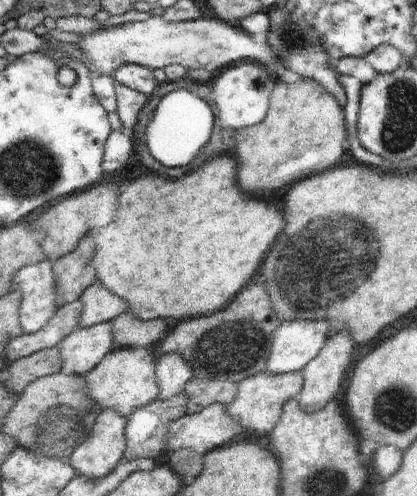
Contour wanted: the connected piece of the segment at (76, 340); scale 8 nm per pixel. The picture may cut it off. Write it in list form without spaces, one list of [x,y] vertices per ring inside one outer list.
[[[111,321],[91,327],[78,326],[59,344],[63,358],[61,372],[86,375],[114,350],[114,344]]]

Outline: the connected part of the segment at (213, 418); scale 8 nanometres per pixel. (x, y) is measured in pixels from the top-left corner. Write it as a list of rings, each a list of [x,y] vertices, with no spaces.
[[[214,403],[169,424],[167,451],[190,449],[204,455],[232,442],[242,429],[240,419],[230,416],[223,404]]]

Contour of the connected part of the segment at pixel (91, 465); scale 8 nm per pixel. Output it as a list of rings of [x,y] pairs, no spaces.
[[[102,409],[91,435],[70,456],[71,465],[91,479],[110,475],[126,454],[127,417],[116,409]]]

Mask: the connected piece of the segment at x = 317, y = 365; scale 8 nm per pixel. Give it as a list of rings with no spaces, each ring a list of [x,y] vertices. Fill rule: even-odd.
[[[348,331],[334,333],[324,343],[319,355],[303,368],[303,390],[295,396],[295,399],[299,401],[299,405],[307,413],[313,413],[324,408],[328,404],[328,400],[332,400],[340,392],[338,384],[342,384],[342,380],[344,380],[344,374],[346,374],[348,364],[352,360],[352,350],[354,350],[354,342],[352,342],[351,333]]]

